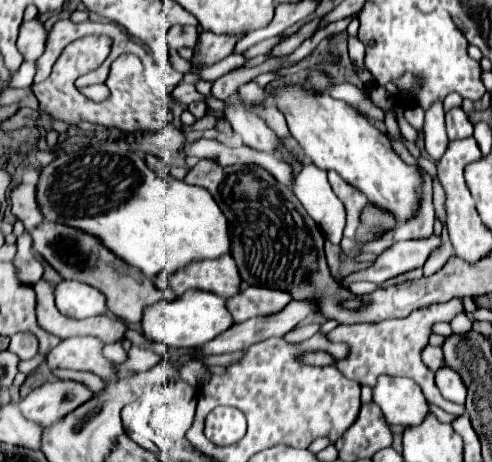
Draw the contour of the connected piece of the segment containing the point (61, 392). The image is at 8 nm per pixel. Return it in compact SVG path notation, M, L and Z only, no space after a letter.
M57 380L31 390L17 406L27 420L47 426L59 420L59 416L65 416L65 412L71 412L79 404L87 402L91 396L93 392L79 382Z

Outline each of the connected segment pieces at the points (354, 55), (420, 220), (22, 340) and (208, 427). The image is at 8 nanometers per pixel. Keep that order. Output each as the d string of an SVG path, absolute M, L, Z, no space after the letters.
M349 36L349 56L351 56L351 60L355 60L357 62L357 66L361 68L361 70L365 70L365 66L363 66L363 56L365 56L365 46L363 46L363 42L357 38L357 36Z
M421 168L421 172L423 172L423 184L421 184L419 208L413 218L401 222L395 228L395 232L393 232L395 240L411 240L411 238L419 238L419 236L429 236L433 232L435 210L433 210L433 202L431 202L431 176L423 168Z
M21 332L21 334L11 336L9 351L19 354L21 360L27 360L37 354L37 344L39 344L37 338L33 338L27 332Z
M215 408L213 416L205 420L205 436L219 446L239 442L245 430L247 424L237 408Z

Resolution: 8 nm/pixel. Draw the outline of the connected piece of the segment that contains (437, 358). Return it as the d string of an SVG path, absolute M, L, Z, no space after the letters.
M427 344L427 346L423 348L423 352L421 352L421 360L423 360L431 370L435 370L435 368L439 368L439 364L443 364L443 352L441 352L439 346Z

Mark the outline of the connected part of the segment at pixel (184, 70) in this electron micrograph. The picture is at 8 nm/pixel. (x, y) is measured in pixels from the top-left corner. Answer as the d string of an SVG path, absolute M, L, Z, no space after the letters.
M173 48L169 50L169 60L171 60L171 66L173 66L177 72L181 72L181 74L191 74L191 64L189 64L187 60L183 60Z

